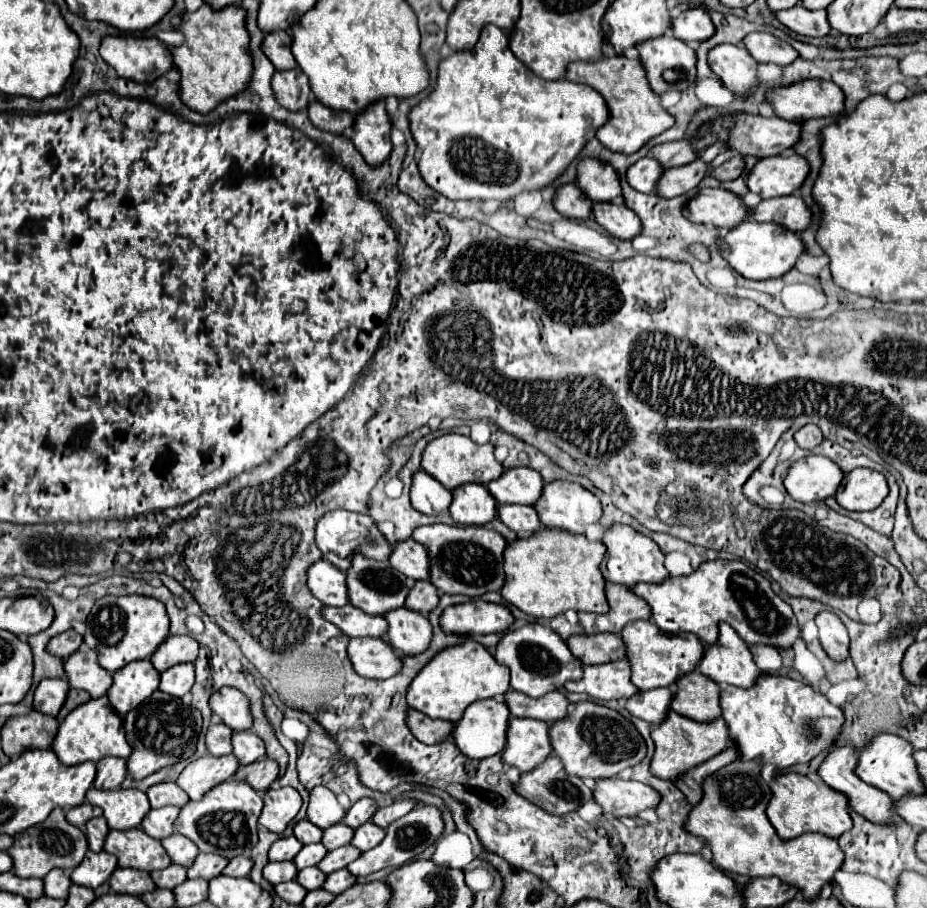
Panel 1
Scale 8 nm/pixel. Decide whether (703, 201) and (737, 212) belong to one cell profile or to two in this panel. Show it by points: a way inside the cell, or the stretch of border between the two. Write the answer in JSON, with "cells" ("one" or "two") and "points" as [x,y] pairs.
{"cells":"one","points":[[722,206]]}

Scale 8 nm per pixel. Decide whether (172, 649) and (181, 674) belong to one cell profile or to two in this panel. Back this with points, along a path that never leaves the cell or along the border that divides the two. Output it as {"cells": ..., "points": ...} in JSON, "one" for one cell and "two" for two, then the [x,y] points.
{"cells":"two","points":[[161,674],[164,671],[167,671],[170,667],[179,664],[194,664]]}

